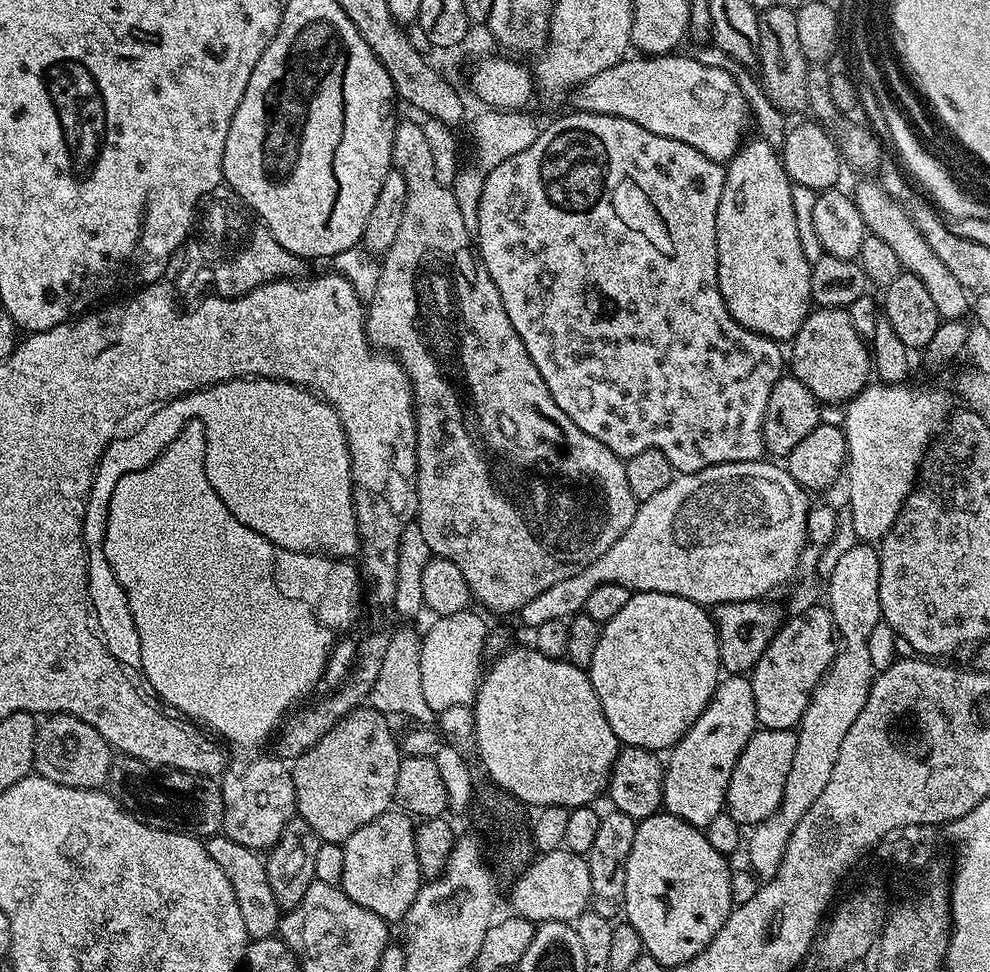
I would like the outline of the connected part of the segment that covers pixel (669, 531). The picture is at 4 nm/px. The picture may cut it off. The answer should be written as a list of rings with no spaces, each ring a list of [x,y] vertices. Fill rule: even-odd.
[[[766,461],[719,463],[718,466],[707,467],[706,470],[675,475],[670,485],[654,494],[654,498],[646,498],[642,501],[634,514],[634,522],[630,522],[630,526],[626,526],[626,534],[622,534],[622,538],[618,538],[618,542],[614,542],[614,546],[610,546],[610,550],[606,550],[606,554],[602,554],[602,558],[590,562],[590,566],[583,568],[576,576],[562,578],[562,582],[554,582],[554,586],[550,586],[550,590],[542,590],[542,594],[538,594],[538,598],[530,598],[530,602],[526,602],[526,606],[520,608],[518,619],[528,627],[528,630],[535,630],[538,626],[542,626],[542,622],[568,620],[583,609],[586,598],[590,598],[590,590],[594,590],[599,584],[621,584],[633,593],[674,594],[695,604],[705,606],[715,606],[726,602],[746,602],[747,600],[759,600],[767,597],[769,595],[767,592],[772,592],[779,584],[786,583],[795,574],[796,567],[799,566],[800,562],[802,563],[806,545],[809,543],[807,518],[810,509],[810,501],[808,502],[810,496],[807,489],[804,489],[800,483],[796,483],[794,478],[790,477],[788,470],[783,465],[778,466]]]

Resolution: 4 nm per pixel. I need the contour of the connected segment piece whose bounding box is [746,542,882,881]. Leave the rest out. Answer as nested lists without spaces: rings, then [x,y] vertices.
[[[857,542],[839,559],[834,572],[826,580],[826,607],[832,612],[842,647],[836,654],[835,662],[828,667],[828,673],[818,682],[806,706],[806,714],[802,714],[795,729],[794,759],[791,760],[790,770],[786,774],[786,790],[782,790],[782,802],[778,810],[774,810],[770,818],[755,825],[749,831],[752,832],[749,836],[747,833],[748,864],[760,875],[761,881],[769,880],[774,874],[778,874],[778,866],[782,866],[782,858],[794,834],[794,826],[802,822],[802,814],[806,814],[806,810],[814,806],[818,794],[826,790],[826,782],[830,782],[834,762],[838,762],[838,750],[842,750],[842,738],[846,738],[846,730],[854,726],[854,718],[862,714],[862,706],[866,706],[870,698],[874,669],[870,662],[868,643],[874,626],[882,623],[878,598],[879,577],[879,551],[871,543]]]

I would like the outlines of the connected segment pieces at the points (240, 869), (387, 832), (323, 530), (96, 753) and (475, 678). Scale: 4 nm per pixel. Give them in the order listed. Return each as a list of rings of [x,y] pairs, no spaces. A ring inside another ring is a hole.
[[[223,834],[207,837],[206,847],[210,858],[214,858],[218,866],[222,866],[222,874],[226,874],[226,878],[230,878],[234,886],[234,898],[238,898],[238,910],[242,913],[242,922],[246,926],[248,937],[261,940],[277,935],[282,909],[266,878],[265,857],[257,849],[242,846],[242,842],[234,842],[234,838]]]
[[[400,810],[383,812],[374,818],[374,822],[362,826],[362,830],[354,830],[343,846],[346,859],[339,887],[350,899],[358,902],[358,906],[366,906],[366,910],[382,919],[403,921],[422,883],[413,817]]]
[[[245,378],[243,380],[227,380],[221,384],[211,384],[209,388],[200,388],[196,392],[188,392],[171,401],[170,408],[176,411],[180,422],[190,419],[200,419],[205,424],[205,472],[210,485],[217,492],[230,513],[238,518],[250,530],[262,534],[271,544],[284,548],[287,552],[314,552],[327,554],[333,558],[352,558],[360,550],[360,531],[356,525],[356,511],[352,501],[352,459],[348,453],[348,443],[344,433],[344,423],[335,408],[331,408],[326,401],[321,400],[315,392],[307,388],[300,388],[289,380],[265,380],[263,378]]]
[[[52,714],[39,725],[38,734],[46,738],[46,746],[37,749],[36,764],[39,771],[55,784],[71,788],[103,789],[108,780],[108,771],[114,768],[114,749],[94,726],[82,722],[77,716]]]
[[[467,608],[435,619],[426,636],[421,637],[419,666],[422,694],[433,713],[439,714],[456,705],[471,705],[475,701],[482,672],[479,664],[485,655],[488,629],[483,618],[472,611]]]

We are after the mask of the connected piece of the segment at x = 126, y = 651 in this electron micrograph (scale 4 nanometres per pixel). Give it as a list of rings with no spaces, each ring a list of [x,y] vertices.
[[[167,407],[159,408],[157,412],[150,414],[150,418],[146,418],[146,422],[137,432],[108,444],[108,449],[102,454],[96,467],[92,489],[88,495],[88,505],[84,511],[84,548],[88,551],[88,597],[92,603],[92,613],[106,650],[126,670],[140,668],[142,642],[138,642],[138,626],[134,626],[134,614],[130,614],[130,602],[126,602],[126,590],[122,590],[118,578],[114,578],[114,570],[106,558],[104,535],[107,512],[111,492],[121,481],[122,476],[150,466],[166,450],[170,439],[168,411]]]

